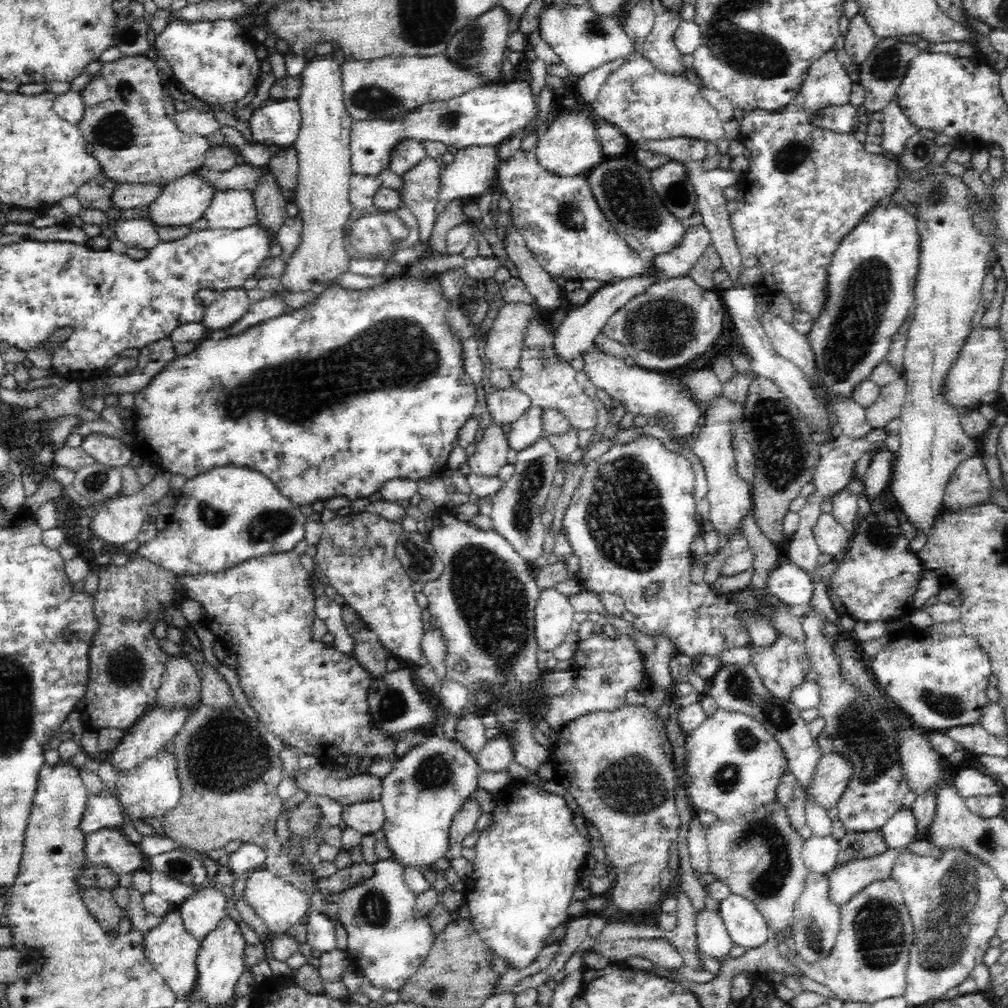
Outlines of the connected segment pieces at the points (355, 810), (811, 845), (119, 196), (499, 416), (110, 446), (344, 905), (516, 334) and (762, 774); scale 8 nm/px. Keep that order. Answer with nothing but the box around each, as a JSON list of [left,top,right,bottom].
[[342,801,385,836],[802,835,839,874],[112,183,164,213],[485,385,532,426],[81,433,136,467],[338,859,437,991],[485,302,534,374],[682,709,789,821]]

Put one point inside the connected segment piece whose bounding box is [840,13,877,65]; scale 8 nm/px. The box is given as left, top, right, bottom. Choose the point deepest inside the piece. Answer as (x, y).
(858, 42)

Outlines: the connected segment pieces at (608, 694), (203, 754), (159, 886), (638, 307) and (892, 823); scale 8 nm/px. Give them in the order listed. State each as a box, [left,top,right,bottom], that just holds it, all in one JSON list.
[[538,634,650,730],[162,704,291,874],[145,867,209,906],[602,275,724,370],[881,807,920,849]]

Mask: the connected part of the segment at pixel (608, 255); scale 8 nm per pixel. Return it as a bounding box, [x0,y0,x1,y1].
[495,152,653,284]

